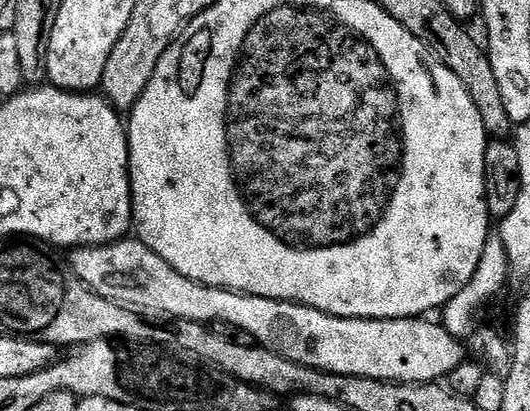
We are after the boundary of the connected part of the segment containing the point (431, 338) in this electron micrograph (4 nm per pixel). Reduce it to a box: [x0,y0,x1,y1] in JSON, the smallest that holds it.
[69,238,467,384]

